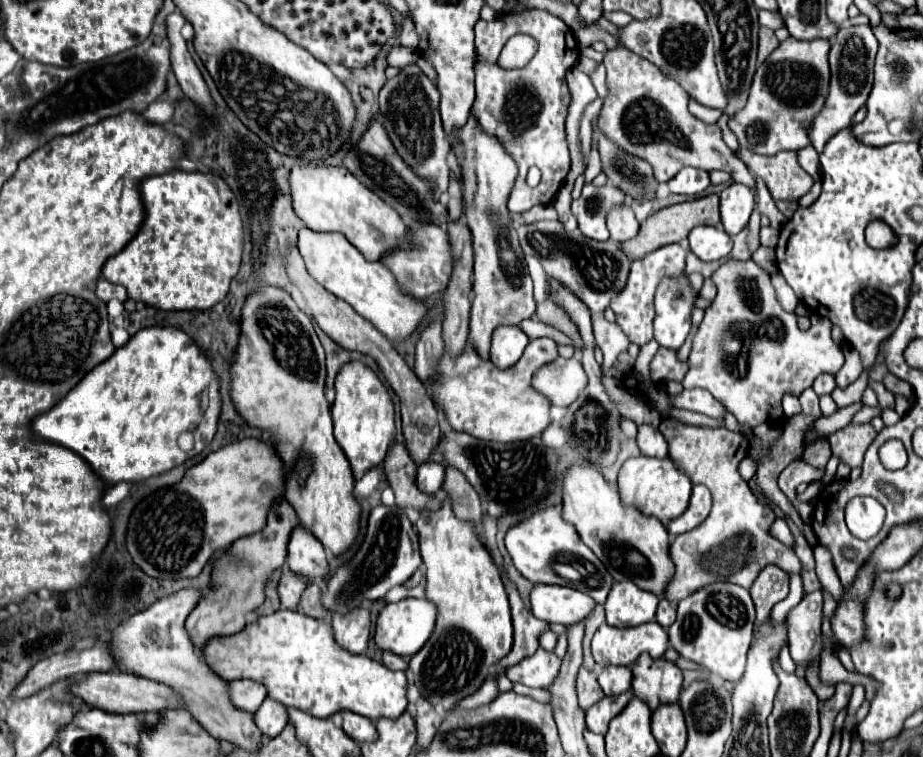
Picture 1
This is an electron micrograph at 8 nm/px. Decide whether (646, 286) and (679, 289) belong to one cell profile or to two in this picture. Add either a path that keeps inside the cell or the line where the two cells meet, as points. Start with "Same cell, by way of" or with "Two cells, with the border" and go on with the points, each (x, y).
Two cells, with the border (654, 338), (654, 318), (656, 315), (654, 298), (658, 286), (666, 278), (673, 278), (675, 280), (686, 276)

